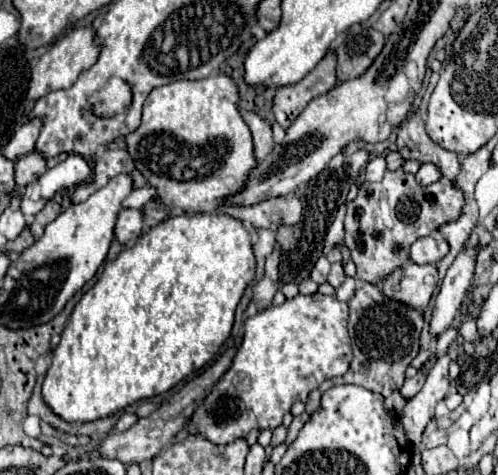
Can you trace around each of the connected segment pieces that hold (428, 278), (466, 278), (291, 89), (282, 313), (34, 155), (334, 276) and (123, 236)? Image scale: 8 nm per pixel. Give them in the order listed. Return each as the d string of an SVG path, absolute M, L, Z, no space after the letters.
M408 262L402 270L396 270L382 282L384 296L406 302L414 308L426 308L438 284L438 270L432 264L418 266Z
M466 244L460 256L456 256L456 260L452 262L450 270L446 272L442 290L436 296L436 308L434 308L432 324L430 324L430 332L434 336L442 334L454 322L474 276L476 252L480 252L480 244L474 244L474 246Z
M328 52L312 72L308 72L300 82L280 86L274 94L274 116L282 128L288 128L298 114L324 92L332 90L336 82L336 56Z
M298 294L280 306L270 306L248 318L244 324L244 340L238 348L230 370L206 396L206 400L196 408L188 430L192 434L202 434L214 444L230 444L236 438L244 438L252 428L276 428L282 424L282 416L290 412L292 404L306 400L312 390L316 390L324 380L344 376L352 360L350 336L348 336L348 304L340 302L336 296Z
M28 152L24 154L20 160L16 160L16 192L20 194L20 190L34 182L40 174L46 172L46 158L42 156L42 152Z
M338 262L338 264L332 264L332 270L330 270L330 274L328 274L328 282L330 282L334 288L338 288L338 286L344 282L344 268L342 268L340 262Z
M122 210L114 228L114 236L120 244L130 246L130 242L136 242L142 236L142 222L144 222L142 210Z

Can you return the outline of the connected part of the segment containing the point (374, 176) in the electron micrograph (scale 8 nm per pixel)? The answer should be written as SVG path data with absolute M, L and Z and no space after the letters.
M372 156L366 170L364 170L364 180L368 182L378 182L386 172L386 160L384 156Z

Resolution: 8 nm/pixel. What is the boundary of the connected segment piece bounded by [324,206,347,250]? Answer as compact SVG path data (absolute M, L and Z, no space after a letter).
M340 206L340 208L338 208L338 214L336 214L336 218L334 218L334 222L332 222L330 230L328 230L328 234L326 234L324 250L332 250L332 248L334 248L334 244L342 244L342 236L344 236L342 222L344 222L344 212L346 212L346 210L347 208L344 208L344 206Z

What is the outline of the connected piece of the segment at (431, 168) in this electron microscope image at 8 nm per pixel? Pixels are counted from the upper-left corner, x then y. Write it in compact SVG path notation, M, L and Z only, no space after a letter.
M424 164L418 172L416 172L416 180L420 182L420 184L424 184L424 186L428 186L428 184L434 184L436 180L440 180L442 176L440 176L440 170L434 166L434 164Z

